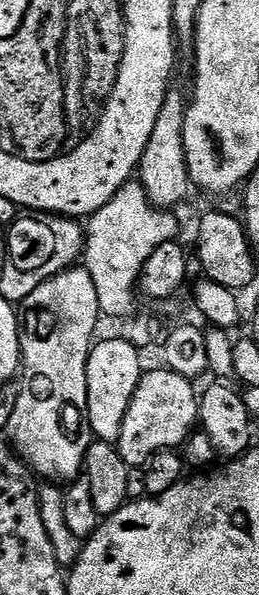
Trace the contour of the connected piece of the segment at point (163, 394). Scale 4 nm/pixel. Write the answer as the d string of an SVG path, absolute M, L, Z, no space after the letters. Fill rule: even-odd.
M169 369L147 370L138 382L136 393L128 405L122 432L116 444L120 457L131 469L142 469L162 451L181 448L199 426L199 392L191 380Z

